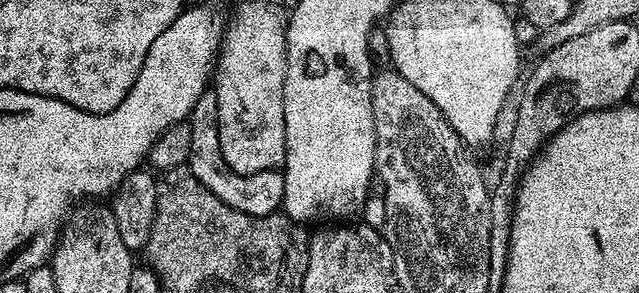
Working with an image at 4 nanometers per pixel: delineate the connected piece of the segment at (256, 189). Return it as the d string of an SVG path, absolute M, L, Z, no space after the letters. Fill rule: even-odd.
M208 90L204 93L190 111L188 123L192 134L192 150L188 161L190 173L204 187L212 190L212 194L216 194L220 202L224 202L232 210L240 210L249 216L270 216L282 208L286 177L281 171L242 176L239 172L234 172L232 166L228 166L228 162L224 162L224 154L220 150L217 91Z

